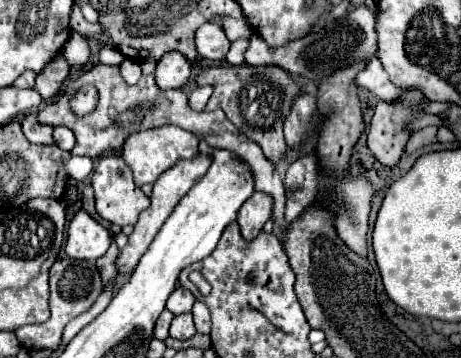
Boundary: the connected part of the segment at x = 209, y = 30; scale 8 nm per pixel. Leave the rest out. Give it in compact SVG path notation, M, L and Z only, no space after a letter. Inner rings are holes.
M208 21L196 33L196 49L202 57L212 59L212 61L220 61L228 53L230 41L226 39L226 35L218 23ZM218 55L224 55L224 57L218 57Z

